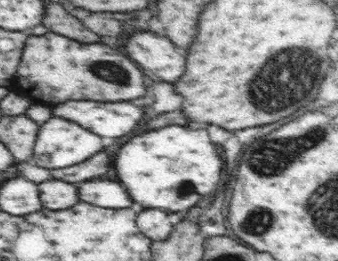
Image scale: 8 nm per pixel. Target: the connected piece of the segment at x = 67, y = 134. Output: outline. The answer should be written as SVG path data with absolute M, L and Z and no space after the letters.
M52 117L38 129L30 162L46 169L62 169L83 163L102 147L98 135L66 119Z

